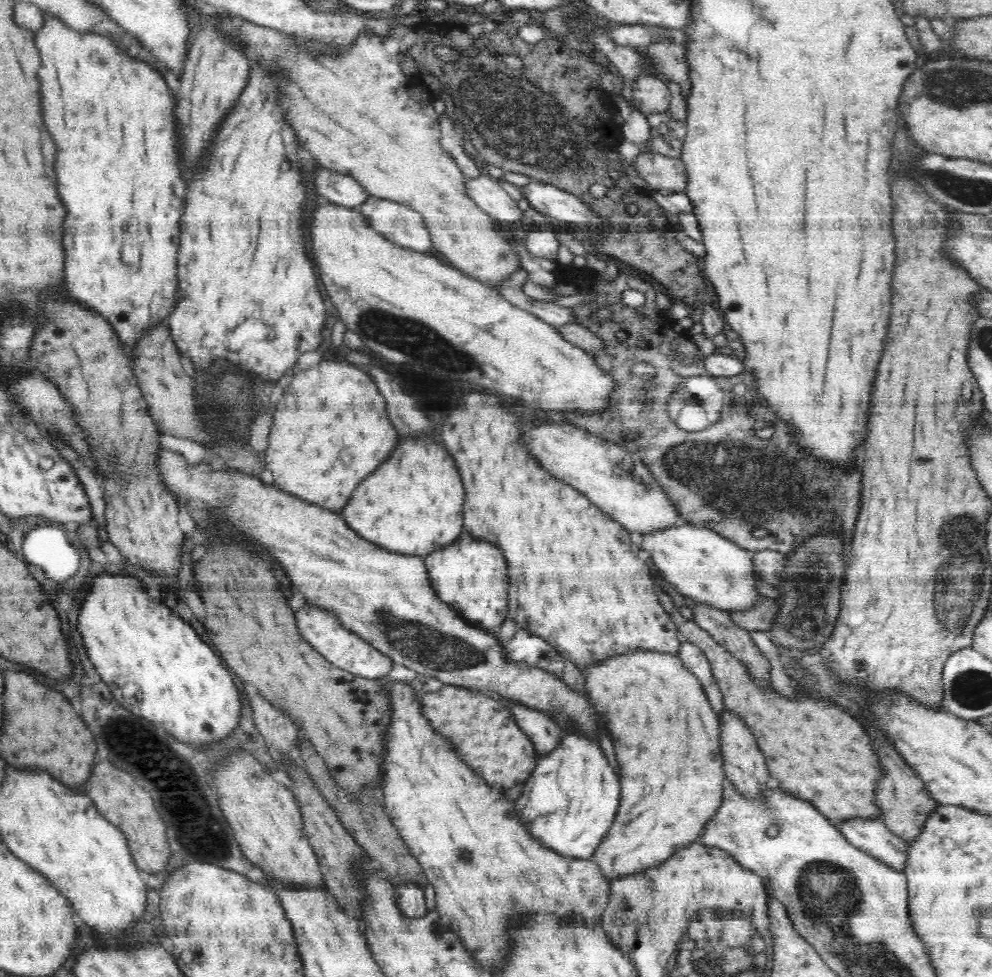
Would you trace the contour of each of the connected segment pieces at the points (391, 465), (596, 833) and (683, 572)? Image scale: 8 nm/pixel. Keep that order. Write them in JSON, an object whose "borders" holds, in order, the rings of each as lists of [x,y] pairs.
{"borders":[[[[400,438],[392,456],[352,492],[350,502],[340,511],[341,517],[360,537],[394,553],[426,557],[434,550],[456,540],[462,532],[464,484],[454,458],[434,438]]],[[[564,729],[564,736],[552,753],[539,756],[535,772],[524,782],[522,794],[515,801],[513,808],[518,813],[518,819],[526,825],[530,835],[540,845],[568,857],[592,859],[619,809],[620,784],[600,747],[575,730]]],[[[695,524],[670,526],[670,529],[657,532],[641,539],[638,537],[638,543],[650,552],[661,575],[674,584],[684,597],[728,612],[751,611],[756,606],[756,600],[761,597],[756,586],[760,575],[754,569],[752,551],[744,550],[713,530]]]]}

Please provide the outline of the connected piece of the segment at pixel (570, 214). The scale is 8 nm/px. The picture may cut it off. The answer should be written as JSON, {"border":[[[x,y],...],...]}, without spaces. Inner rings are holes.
{"border":[[[530,180],[524,186],[524,200],[536,208],[536,216],[554,216],[580,228],[595,225],[599,217],[577,196],[557,186]]]}

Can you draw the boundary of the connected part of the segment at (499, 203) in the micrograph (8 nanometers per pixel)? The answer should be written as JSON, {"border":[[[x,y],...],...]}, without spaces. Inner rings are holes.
{"border":[[[485,173],[482,176],[466,177],[466,193],[470,199],[482,207],[490,216],[504,220],[508,224],[518,222],[524,212],[518,208],[519,202],[514,201],[500,185],[501,180]]]}

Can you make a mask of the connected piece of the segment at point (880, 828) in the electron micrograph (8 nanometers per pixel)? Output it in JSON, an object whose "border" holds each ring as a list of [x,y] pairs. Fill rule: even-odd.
{"border":[[[850,818],[836,824],[842,835],[856,848],[876,857],[890,869],[903,873],[909,846],[900,835],[892,833],[886,823],[874,818]]]}

